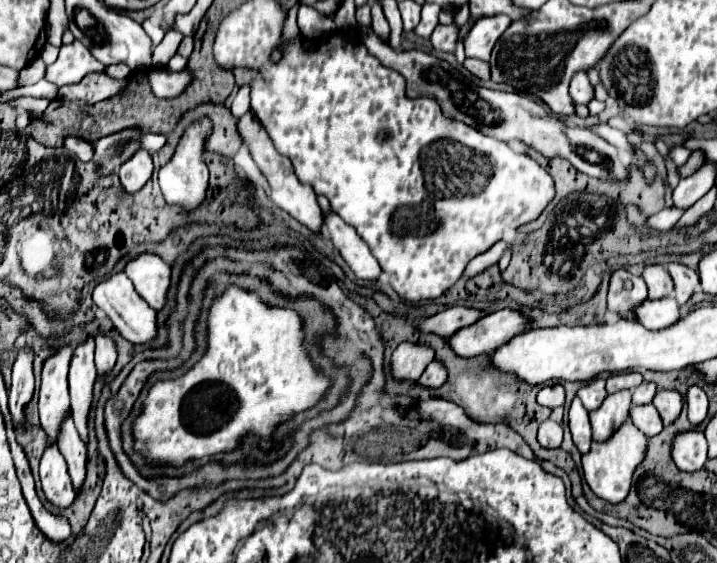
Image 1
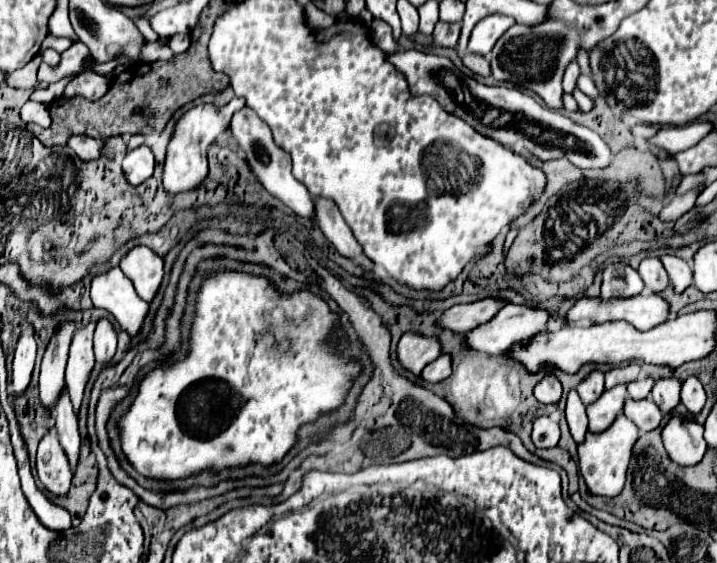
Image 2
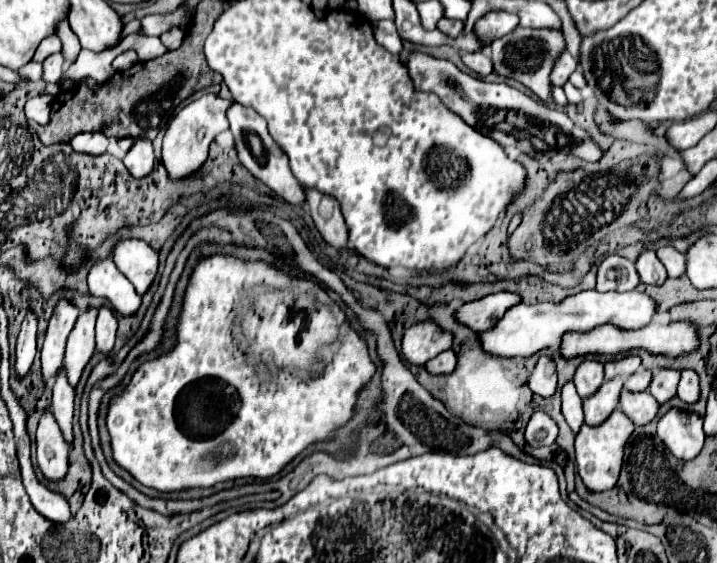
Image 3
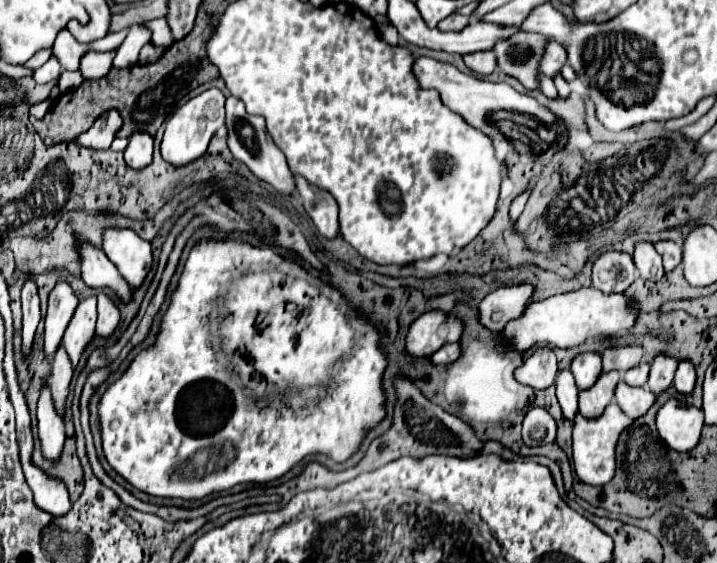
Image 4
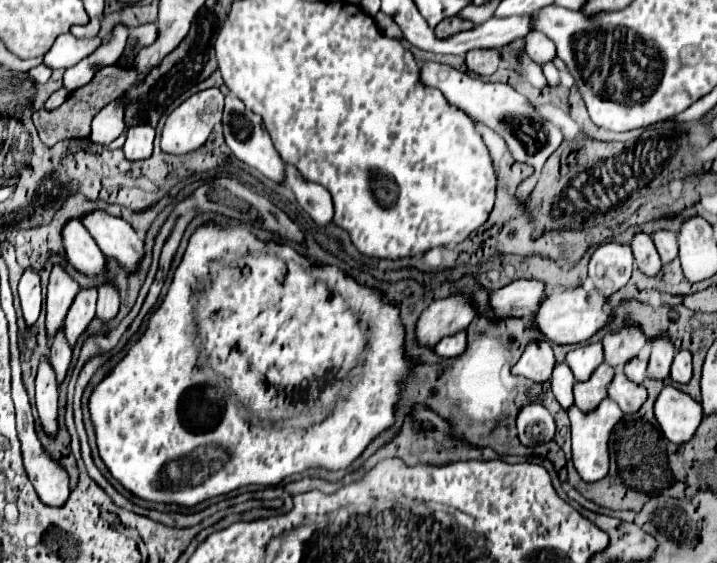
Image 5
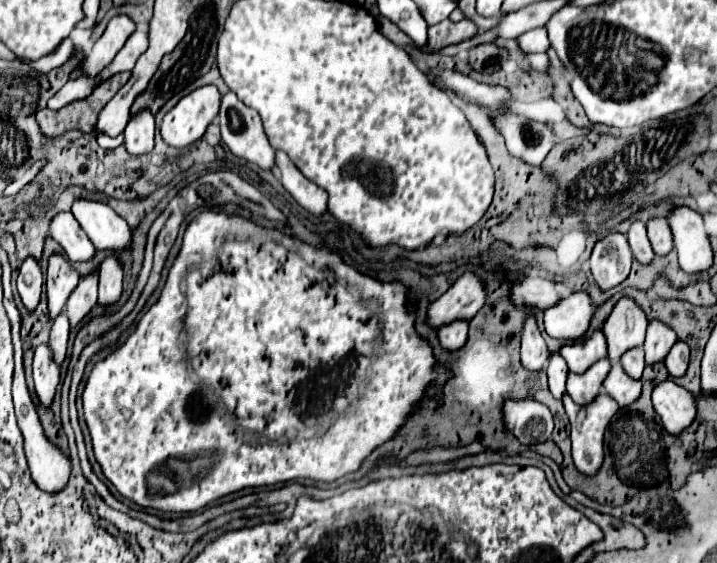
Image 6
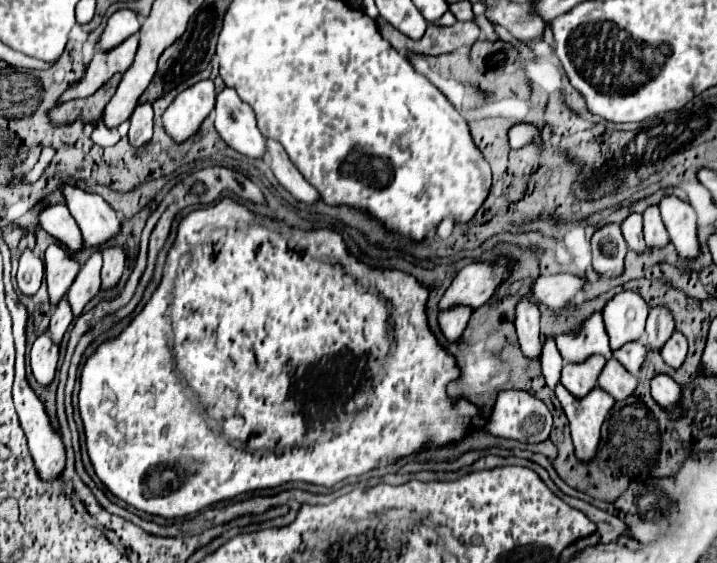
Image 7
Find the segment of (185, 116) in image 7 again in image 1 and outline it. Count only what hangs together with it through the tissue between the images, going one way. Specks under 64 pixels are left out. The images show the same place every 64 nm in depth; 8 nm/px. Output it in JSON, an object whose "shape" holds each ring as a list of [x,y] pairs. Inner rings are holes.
{"shape":[[[210,118],[194,120],[182,134],[172,158],[160,170],[160,188],[168,204],[180,204],[184,210],[194,210],[206,200],[208,190],[208,168],[204,164],[204,146],[212,136]]]}

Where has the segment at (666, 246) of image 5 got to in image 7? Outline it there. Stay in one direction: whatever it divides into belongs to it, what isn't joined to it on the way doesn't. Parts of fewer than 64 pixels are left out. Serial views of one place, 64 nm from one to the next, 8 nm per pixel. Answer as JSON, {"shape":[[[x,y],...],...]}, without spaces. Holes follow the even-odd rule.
{"shape":[[[648,206],[642,214],[644,218],[644,238],[650,246],[666,246],[668,244],[668,232],[664,228],[664,222],[660,218],[658,206]]]}

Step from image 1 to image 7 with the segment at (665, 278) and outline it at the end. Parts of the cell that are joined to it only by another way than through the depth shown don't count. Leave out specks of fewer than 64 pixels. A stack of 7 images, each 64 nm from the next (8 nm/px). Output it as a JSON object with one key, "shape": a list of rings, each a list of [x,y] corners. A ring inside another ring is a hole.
{"shape":[[[638,212],[628,214],[628,218],[624,218],[620,228],[622,228],[622,236],[624,236],[628,248],[632,248],[636,252],[644,252],[646,242],[644,242],[644,234],[642,234],[642,214],[638,214]]]}

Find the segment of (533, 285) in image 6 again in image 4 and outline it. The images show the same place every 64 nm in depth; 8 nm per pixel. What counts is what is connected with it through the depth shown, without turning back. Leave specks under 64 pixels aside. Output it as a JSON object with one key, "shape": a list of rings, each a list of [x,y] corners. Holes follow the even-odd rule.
{"shape":[[[514,284],[514,286],[502,286],[496,292],[488,294],[478,304],[480,322],[494,332],[500,332],[508,320],[516,320],[524,314],[524,308],[528,308],[534,294],[532,284]]]}

